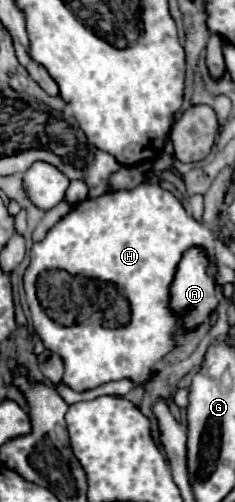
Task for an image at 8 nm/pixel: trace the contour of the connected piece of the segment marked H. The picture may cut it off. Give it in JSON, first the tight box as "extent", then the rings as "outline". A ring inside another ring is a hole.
{"extent":[24,184,216,392],"outline":[[[140,184],[132,190],[116,190],[102,194],[98,198],[86,198],[72,206],[72,210],[46,234],[42,242],[36,242],[30,250],[30,264],[24,274],[26,302],[32,314],[34,332],[40,336],[44,346],[58,354],[66,366],[62,382],[76,392],[86,392],[112,380],[128,378],[136,386],[144,386],[154,376],[154,364],[176,348],[174,332],[180,326],[180,314],[170,308],[170,284],[176,276],[176,268],[182,254],[190,248],[204,248],[212,266],[216,266],[214,256],[214,234],[186,214],[180,200],[164,190],[160,184]],[[58,236],[64,236],[64,270],[76,278],[90,278],[98,284],[112,284],[122,290],[130,304],[130,322],[118,328],[104,328],[103,315],[99,310],[84,310],[74,326],[56,324],[40,306],[36,298],[36,278],[44,270],[58,270]]]}

